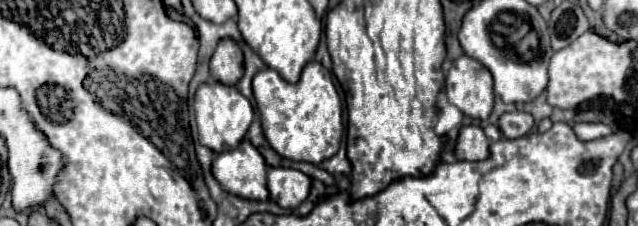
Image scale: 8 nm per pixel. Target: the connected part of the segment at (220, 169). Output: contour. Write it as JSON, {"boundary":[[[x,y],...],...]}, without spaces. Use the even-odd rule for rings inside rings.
{"boundary":[[[246,138],[238,148],[216,154],[212,162],[212,174],[224,192],[258,202],[270,198],[266,188],[266,170],[268,164],[262,154]]]}

